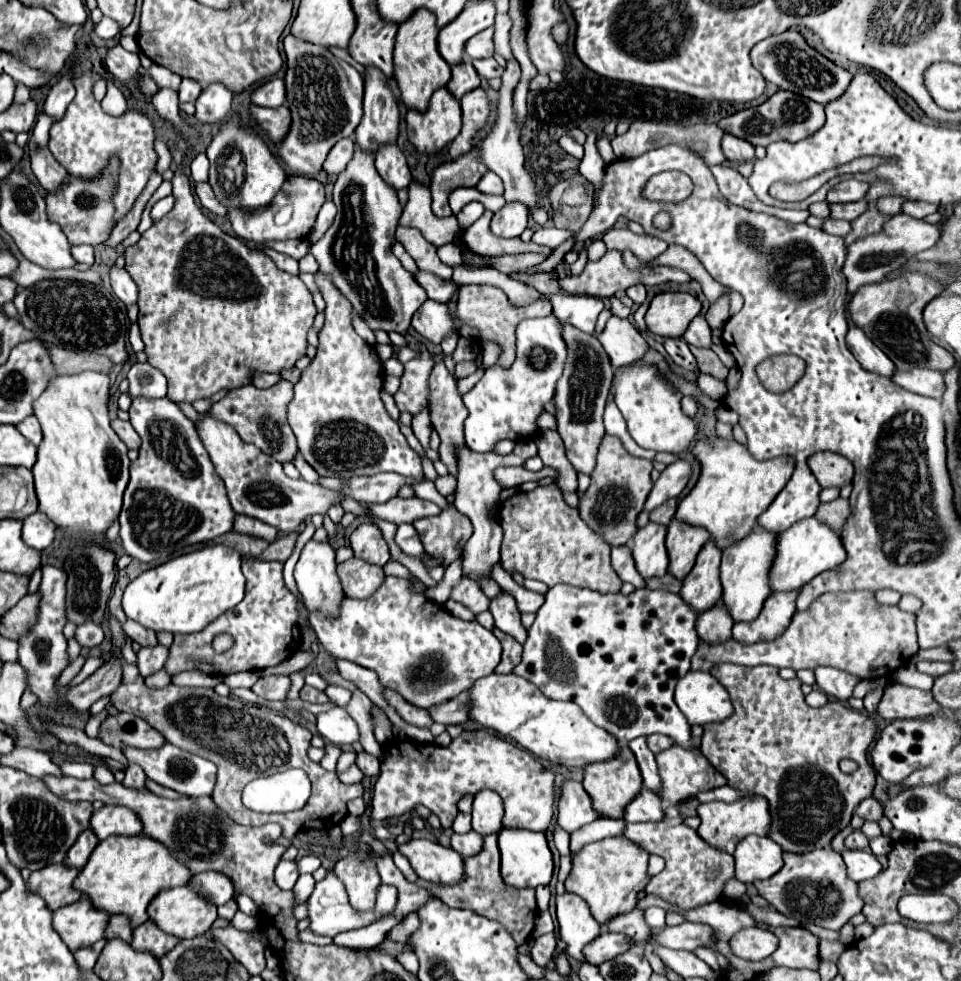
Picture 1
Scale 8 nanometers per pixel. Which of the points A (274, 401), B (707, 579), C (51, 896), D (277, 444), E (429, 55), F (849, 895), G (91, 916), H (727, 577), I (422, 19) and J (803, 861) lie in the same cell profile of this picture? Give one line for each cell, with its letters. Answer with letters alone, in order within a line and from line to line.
A D
B
C
E I
F J
G
H

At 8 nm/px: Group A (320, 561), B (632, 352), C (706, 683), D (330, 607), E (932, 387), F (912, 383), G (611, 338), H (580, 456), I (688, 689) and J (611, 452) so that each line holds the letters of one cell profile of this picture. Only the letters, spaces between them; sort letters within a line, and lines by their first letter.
A D
B G
C I
E F
H
J

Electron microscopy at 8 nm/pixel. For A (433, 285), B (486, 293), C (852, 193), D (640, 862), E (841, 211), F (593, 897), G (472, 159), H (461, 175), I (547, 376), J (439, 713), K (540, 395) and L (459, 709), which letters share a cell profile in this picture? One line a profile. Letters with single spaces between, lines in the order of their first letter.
A
B
C
D F
E
G H
I K
J L

